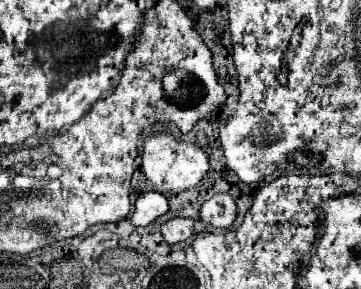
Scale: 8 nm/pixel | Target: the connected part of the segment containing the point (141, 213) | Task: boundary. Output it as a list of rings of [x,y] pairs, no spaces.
[[[141,192],[141,196],[137,198],[137,204],[135,204],[135,212],[131,216],[131,222],[135,226],[147,226],[155,218],[165,214],[167,210],[169,210],[169,204],[167,204],[167,198],[163,194],[159,194],[159,192]]]

